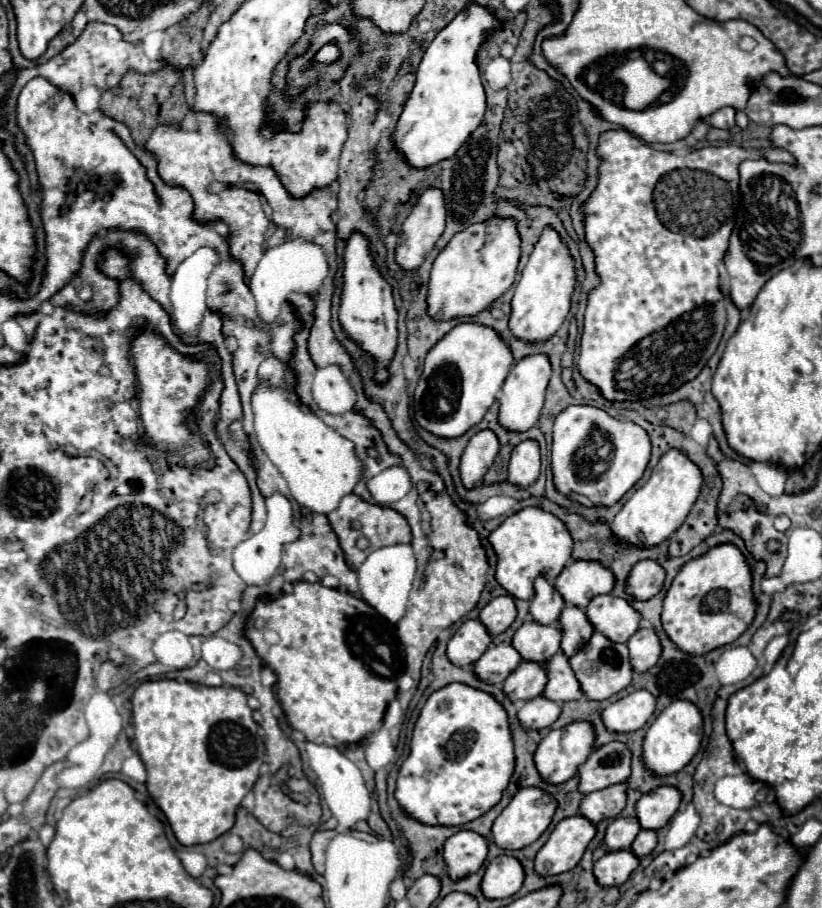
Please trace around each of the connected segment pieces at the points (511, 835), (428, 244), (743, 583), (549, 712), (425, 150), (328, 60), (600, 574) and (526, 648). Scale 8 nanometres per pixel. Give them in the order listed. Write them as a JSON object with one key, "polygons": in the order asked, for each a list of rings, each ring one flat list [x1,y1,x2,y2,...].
{"polygons":[[[540,788,520,790,492,824,494,844,502,850,520,850,524,846,532,844,548,828,548,824,554,816,554,810,556,810,556,800,550,794,546,794,544,790,540,790]],[[426,190,414,206,412,214,402,224,394,252,394,262,402,270,418,270,426,254,442,236,444,220,446,210,440,190]],[[722,544,712,548,708,554,690,560,678,576,672,580,666,596,664,596,664,606,662,606,662,628,668,634,668,638,676,644,676,648,684,654,692,656,702,656,714,648,732,644,742,630,750,626,756,614,756,604,752,598,752,576,750,576,750,566,744,562,744,556,738,548,732,544]],[[532,698,532,702,524,702,518,710,518,722,526,730,540,730,548,728,560,716,562,708,558,702,548,702,548,698]],[[468,6,468,10,462,10,444,30,440,30,440,34,436,34,424,52,424,58,416,68,414,88,404,102,392,136,396,150,410,168,422,170,452,158,482,122,486,96,476,66,476,50,484,36,498,26,500,22,486,6]],[[330,42,330,44,324,44,316,54,314,54,314,58,312,58,312,62,316,62,316,64,332,64,332,62,336,62,338,58,340,58,340,48,334,44,334,42]],[[572,562,554,580,554,588,566,604,584,610,594,596,612,592,612,574,592,562]],[[536,622,522,624,512,636,512,646,524,662,546,662,560,652,560,630,556,626,536,626]]]}

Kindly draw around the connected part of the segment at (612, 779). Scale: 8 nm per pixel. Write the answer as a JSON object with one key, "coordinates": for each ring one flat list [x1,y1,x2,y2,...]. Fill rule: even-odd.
{"coordinates":[[610,742,594,750,578,768,578,790,590,794,620,784,630,776,630,750,622,742]]}

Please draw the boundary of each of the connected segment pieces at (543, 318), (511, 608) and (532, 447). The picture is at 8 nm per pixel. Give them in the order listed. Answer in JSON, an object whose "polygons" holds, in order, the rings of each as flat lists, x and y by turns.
{"polygons":[[[548,226,538,244,534,246,534,252,530,254,528,264,522,270,520,282,514,288,514,298,510,302,512,312,508,320,510,332,528,344,538,344,550,340,558,328,562,326,564,318,570,310,570,298,574,292,574,262,568,254,568,248,560,242,560,236]],[[498,596,490,600,482,610,478,620,486,626,490,636,502,634,516,618,516,606,510,596]],[[526,440,520,442,508,462,508,482,518,488,528,488,536,482,540,474,540,450,538,442]]]}

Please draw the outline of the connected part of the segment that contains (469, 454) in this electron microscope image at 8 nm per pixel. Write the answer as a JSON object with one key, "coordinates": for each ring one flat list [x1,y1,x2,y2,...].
{"coordinates":[[482,430,470,438,458,466,464,488,472,490,482,482,482,476,494,462,498,450,500,450,500,444,492,430]]}

